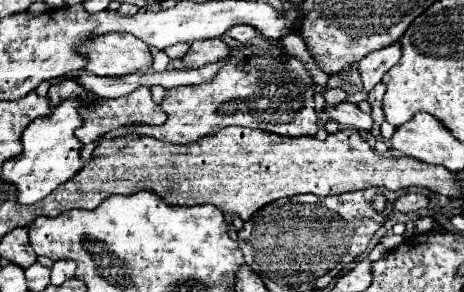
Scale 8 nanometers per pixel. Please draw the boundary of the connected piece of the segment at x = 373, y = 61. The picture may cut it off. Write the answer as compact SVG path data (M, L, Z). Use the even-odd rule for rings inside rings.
M394 43L390 47L384 47L384 49L378 49L374 53L370 53L368 57L364 57L360 63L358 63L358 69L360 69L360 75L362 75L362 83L364 83L364 89L354 93L354 95L348 95L346 101L358 105L362 101L368 99L368 93L374 89L374 85L378 85L384 77L384 73L400 59L400 43Z

